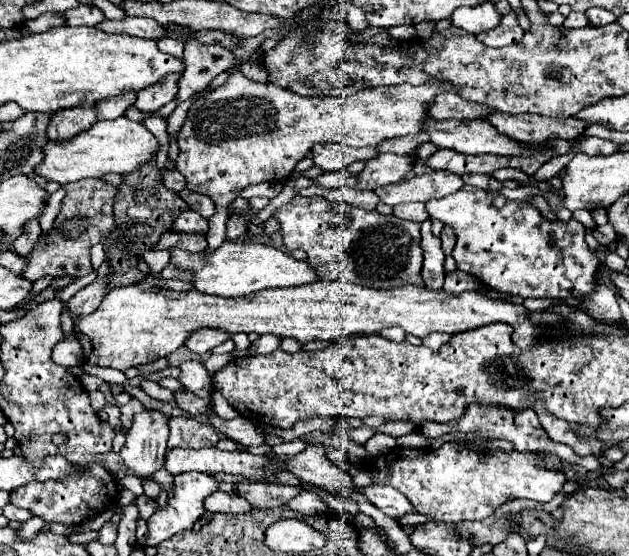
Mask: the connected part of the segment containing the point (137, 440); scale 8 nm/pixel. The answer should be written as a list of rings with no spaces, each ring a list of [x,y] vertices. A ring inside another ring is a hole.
[[[143,410],[141,414],[135,416],[131,430],[127,432],[127,442],[125,448],[119,452],[127,468],[135,470],[141,478],[151,476],[155,470],[163,468],[165,464],[165,448],[167,448],[167,438],[169,438],[169,416],[159,412],[159,410]]]

